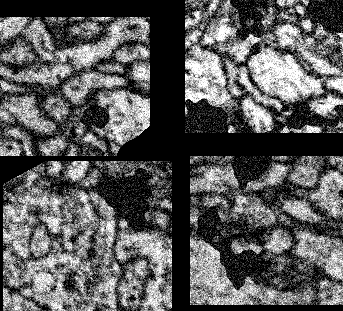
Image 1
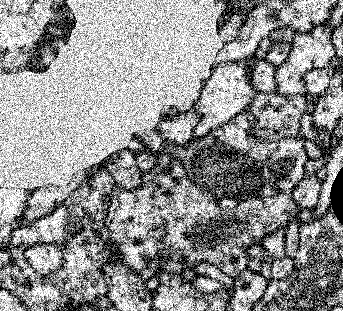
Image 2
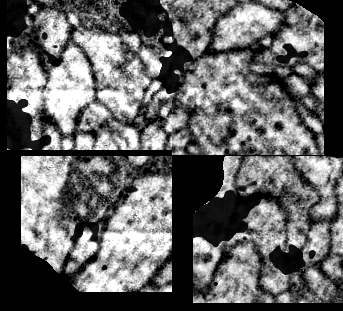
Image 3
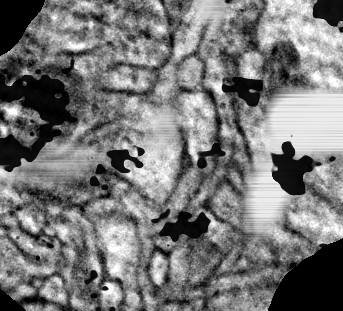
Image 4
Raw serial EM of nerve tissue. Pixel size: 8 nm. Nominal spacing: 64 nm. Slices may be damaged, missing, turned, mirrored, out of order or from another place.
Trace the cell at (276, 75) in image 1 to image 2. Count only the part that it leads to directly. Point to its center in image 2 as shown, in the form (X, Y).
(313, 50)

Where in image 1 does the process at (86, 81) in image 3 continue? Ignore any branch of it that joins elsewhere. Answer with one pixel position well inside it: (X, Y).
(190, 88)

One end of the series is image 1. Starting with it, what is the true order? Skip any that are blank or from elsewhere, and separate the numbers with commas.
1, 4, 2, 3

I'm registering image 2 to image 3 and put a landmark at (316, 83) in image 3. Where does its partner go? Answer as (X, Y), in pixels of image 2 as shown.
(212, 280)

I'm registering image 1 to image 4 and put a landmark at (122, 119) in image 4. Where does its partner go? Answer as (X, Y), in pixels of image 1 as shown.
(158, 246)

